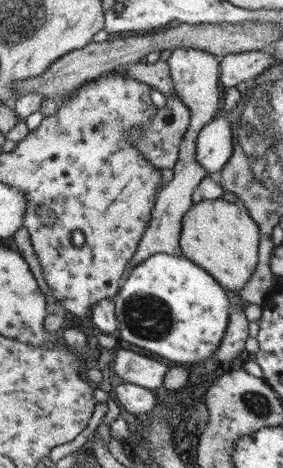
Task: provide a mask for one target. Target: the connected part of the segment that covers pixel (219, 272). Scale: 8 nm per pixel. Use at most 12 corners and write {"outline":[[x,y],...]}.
{"outline":[[193,203],[183,256],[224,290],[259,263],[259,227],[244,205]]}

